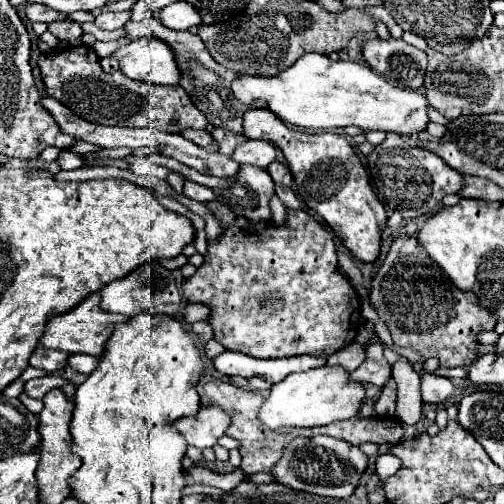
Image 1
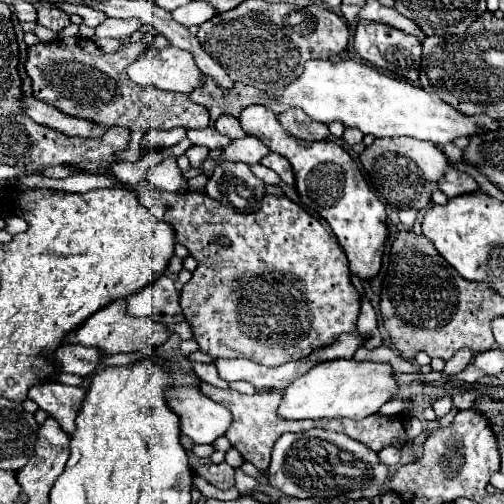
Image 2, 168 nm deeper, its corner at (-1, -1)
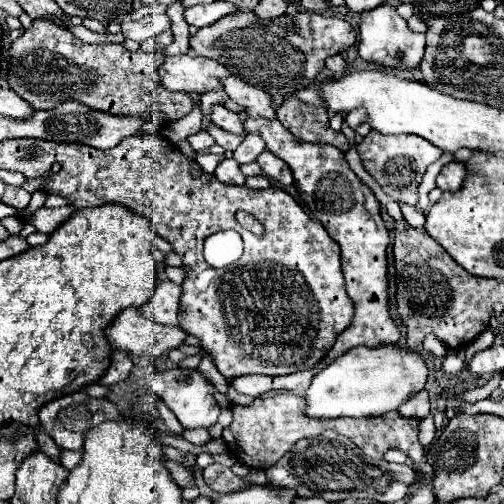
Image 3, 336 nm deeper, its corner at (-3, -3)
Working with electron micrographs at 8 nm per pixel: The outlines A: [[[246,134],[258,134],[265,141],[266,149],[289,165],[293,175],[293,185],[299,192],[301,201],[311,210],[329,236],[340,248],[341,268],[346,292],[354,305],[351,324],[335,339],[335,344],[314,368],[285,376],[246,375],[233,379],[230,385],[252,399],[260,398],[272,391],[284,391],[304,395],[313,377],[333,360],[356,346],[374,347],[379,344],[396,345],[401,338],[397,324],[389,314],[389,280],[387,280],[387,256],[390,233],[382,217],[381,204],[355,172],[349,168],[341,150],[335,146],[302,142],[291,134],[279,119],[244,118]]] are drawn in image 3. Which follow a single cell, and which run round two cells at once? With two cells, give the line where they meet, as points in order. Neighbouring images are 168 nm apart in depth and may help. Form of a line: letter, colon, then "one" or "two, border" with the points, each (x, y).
A: one

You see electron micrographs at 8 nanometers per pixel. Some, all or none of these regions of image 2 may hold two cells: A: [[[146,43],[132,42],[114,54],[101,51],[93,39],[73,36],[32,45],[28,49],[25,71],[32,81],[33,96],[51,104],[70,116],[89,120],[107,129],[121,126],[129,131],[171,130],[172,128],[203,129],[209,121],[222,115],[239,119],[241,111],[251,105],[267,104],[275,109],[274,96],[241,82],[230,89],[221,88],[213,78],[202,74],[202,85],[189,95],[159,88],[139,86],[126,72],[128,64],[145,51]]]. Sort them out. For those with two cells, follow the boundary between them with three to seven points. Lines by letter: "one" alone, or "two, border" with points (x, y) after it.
A: two, border (189, 95), (193, 101), (202, 105), (208, 111), (210, 119)

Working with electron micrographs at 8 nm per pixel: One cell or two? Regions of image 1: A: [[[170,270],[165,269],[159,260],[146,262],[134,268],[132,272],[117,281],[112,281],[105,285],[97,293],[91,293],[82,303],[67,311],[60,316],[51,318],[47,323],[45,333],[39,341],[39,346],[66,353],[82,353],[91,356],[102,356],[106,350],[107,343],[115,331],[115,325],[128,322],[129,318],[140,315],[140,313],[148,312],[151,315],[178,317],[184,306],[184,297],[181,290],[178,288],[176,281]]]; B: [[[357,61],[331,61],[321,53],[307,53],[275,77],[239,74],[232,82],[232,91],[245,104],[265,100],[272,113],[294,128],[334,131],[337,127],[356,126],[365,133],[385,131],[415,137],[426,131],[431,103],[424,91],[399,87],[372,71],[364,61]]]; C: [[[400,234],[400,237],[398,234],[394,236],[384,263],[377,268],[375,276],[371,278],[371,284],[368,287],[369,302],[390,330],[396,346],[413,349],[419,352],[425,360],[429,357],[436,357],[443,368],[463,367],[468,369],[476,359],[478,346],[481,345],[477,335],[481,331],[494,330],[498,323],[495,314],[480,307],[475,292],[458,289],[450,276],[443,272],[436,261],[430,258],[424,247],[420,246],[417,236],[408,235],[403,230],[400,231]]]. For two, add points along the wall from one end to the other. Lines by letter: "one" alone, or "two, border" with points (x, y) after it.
A: two, border (99, 291), (100, 307), (103, 310), (129, 317)
B: one
C: one

